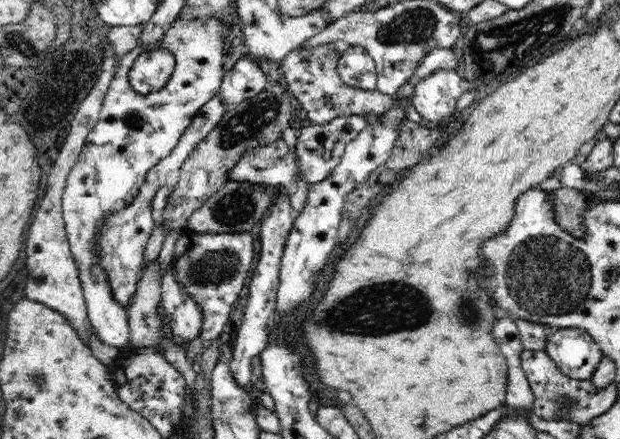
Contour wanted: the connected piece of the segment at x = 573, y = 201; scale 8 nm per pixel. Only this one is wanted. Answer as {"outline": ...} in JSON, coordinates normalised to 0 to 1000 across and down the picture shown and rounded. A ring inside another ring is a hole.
{"outline":[[[906,426],[889,435],[890,465],[894,465],[897,510],[931,544],[945,540],[942,510],[935,508],[935,490],[942,481],[942,467],[952,462],[948,444],[955,440],[935,437],[929,431]]]}

